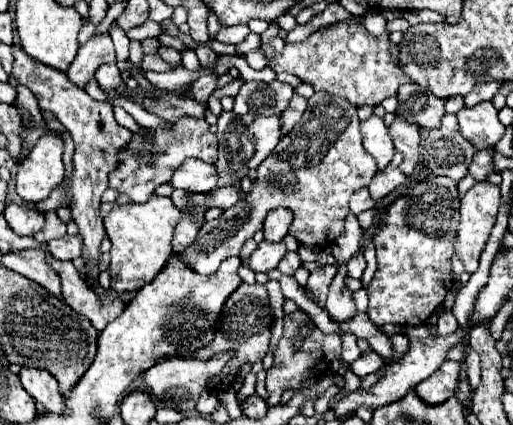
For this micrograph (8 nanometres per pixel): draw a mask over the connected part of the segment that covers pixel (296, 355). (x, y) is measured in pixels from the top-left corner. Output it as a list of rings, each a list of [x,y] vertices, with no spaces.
[[[296,311],[292,315],[284,317],[284,337],[278,343],[278,349],[274,353],[274,365],[268,369],[268,377],[266,377],[266,389],[268,389],[268,405],[278,405],[280,403],[280,395],[284,389],[288,387],[298,387],[302,381],[310,379],[310,377],[318,377],[328,373],[328,367],[332,363],[332,359],[340,359],[340,349],[342,349],[342,341],[338,335],[324,335],[322,331],[318,331],[314,327],[314,331],[310,333],[310,339],[302,341],[302,349],[294,351],[294,331],[298,331],[298,327],[302,325],[302,319],[306,319],[304,311]]]

